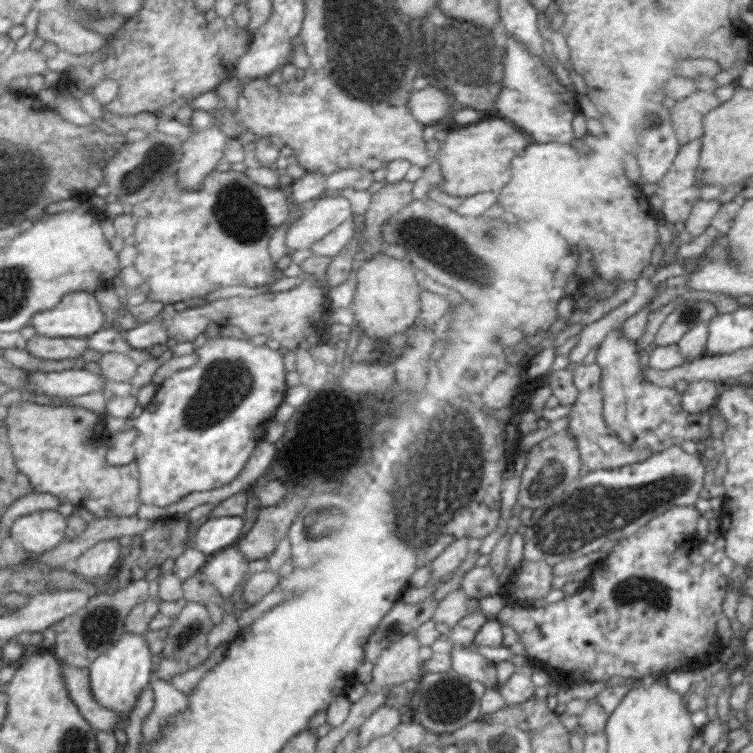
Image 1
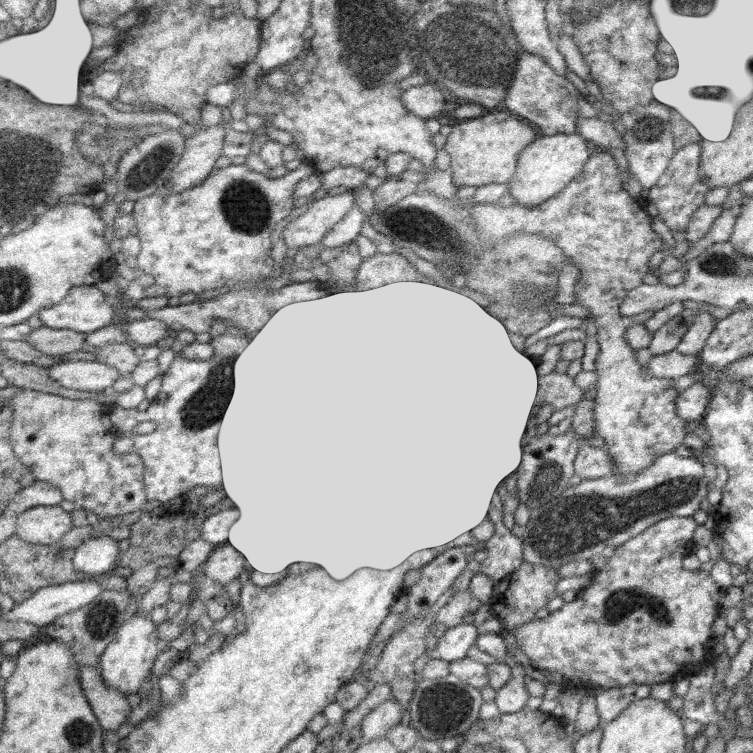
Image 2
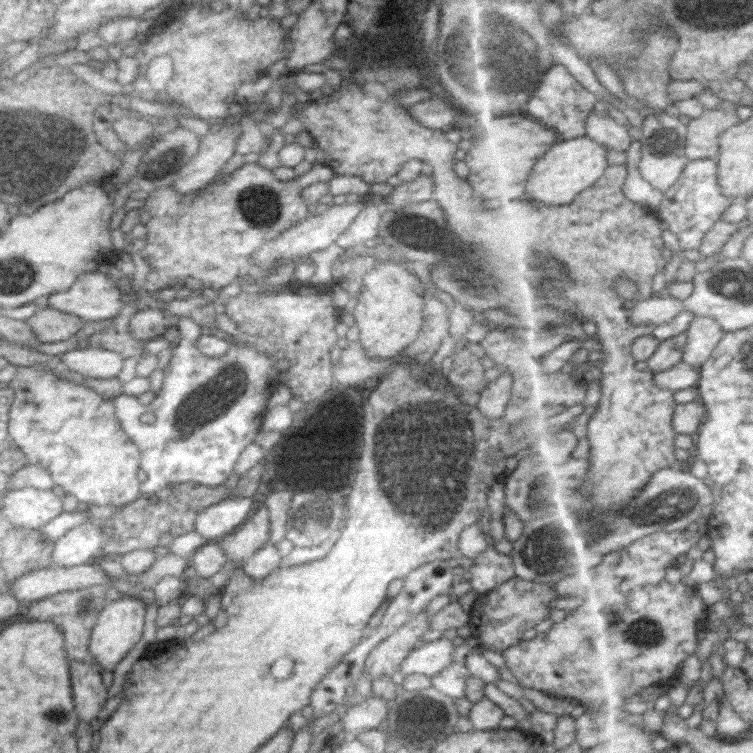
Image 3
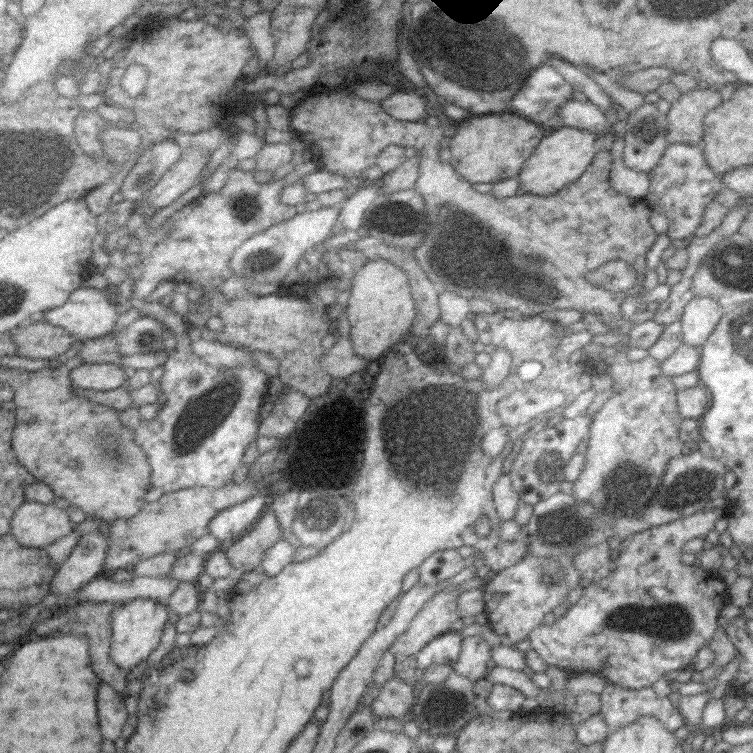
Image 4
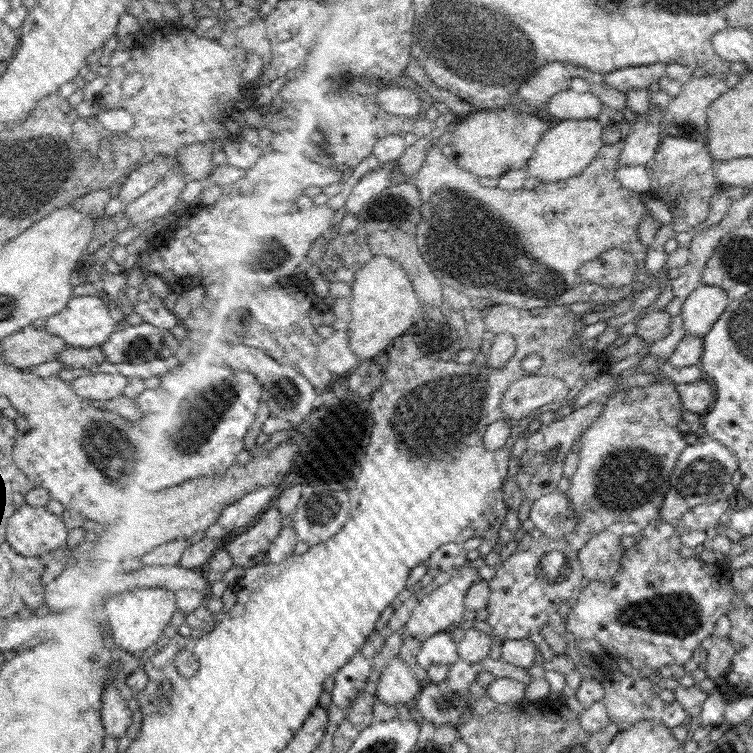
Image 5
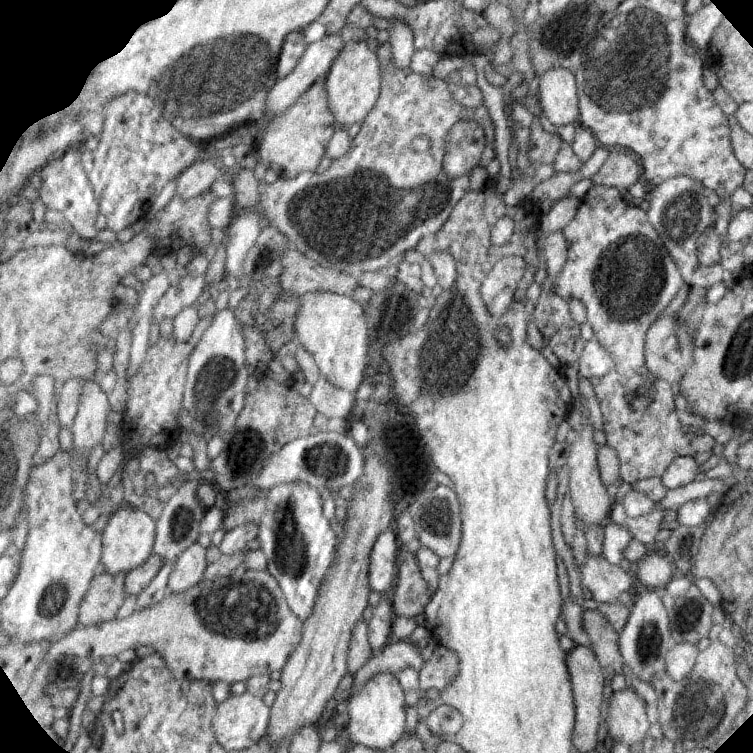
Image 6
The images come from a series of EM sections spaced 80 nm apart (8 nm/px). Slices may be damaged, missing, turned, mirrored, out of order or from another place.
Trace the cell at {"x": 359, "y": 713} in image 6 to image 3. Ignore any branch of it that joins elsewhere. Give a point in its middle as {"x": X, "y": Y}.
{"x": 120, "y": 623}

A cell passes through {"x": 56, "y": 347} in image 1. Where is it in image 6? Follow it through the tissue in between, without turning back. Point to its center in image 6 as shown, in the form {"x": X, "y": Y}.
{"x": 107, "y": 593}

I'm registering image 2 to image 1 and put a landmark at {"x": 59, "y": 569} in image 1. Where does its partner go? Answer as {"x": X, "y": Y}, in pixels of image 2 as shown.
{"x": 63, "y": 562}

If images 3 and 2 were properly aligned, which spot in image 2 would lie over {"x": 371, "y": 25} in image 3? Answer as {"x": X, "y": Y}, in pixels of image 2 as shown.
{"x": 344, "y": 19}

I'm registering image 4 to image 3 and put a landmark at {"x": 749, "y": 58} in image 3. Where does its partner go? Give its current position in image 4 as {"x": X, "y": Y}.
{"x": 727, "y": 39}

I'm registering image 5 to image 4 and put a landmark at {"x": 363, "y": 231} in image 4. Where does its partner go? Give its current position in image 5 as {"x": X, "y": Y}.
{"x": 366, "y": 224}

